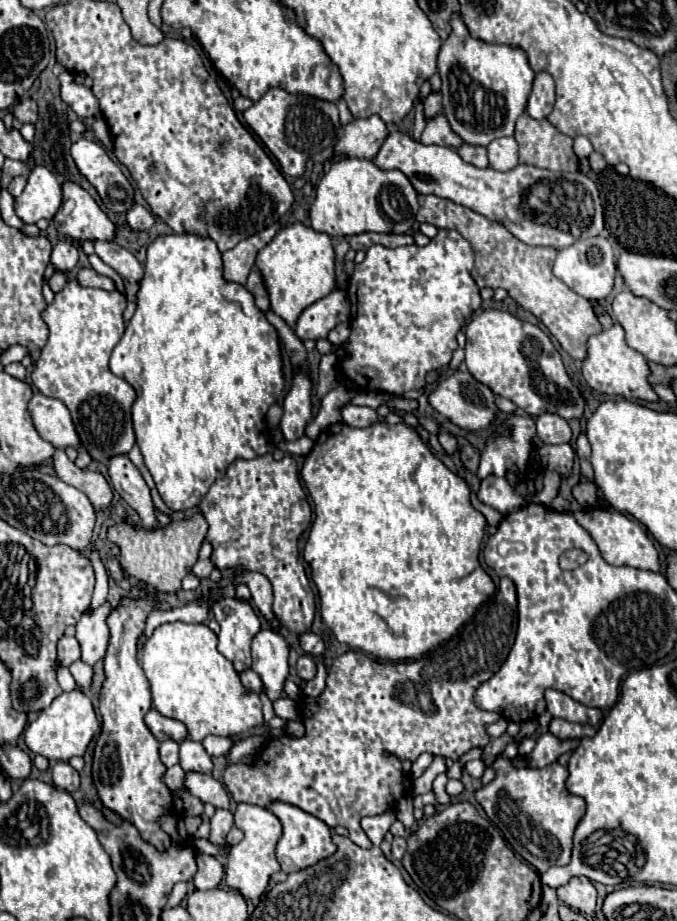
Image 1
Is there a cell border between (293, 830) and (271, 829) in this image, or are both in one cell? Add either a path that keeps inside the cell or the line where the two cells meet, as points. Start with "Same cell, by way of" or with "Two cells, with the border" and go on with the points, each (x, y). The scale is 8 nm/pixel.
Two cells, with the border (268, 807), (268, 810), (280, 819), (283, 826), (282, 837), (278, 840), (278, 845), (275, 849), (275, 855), (280, 863), (281, 870)

